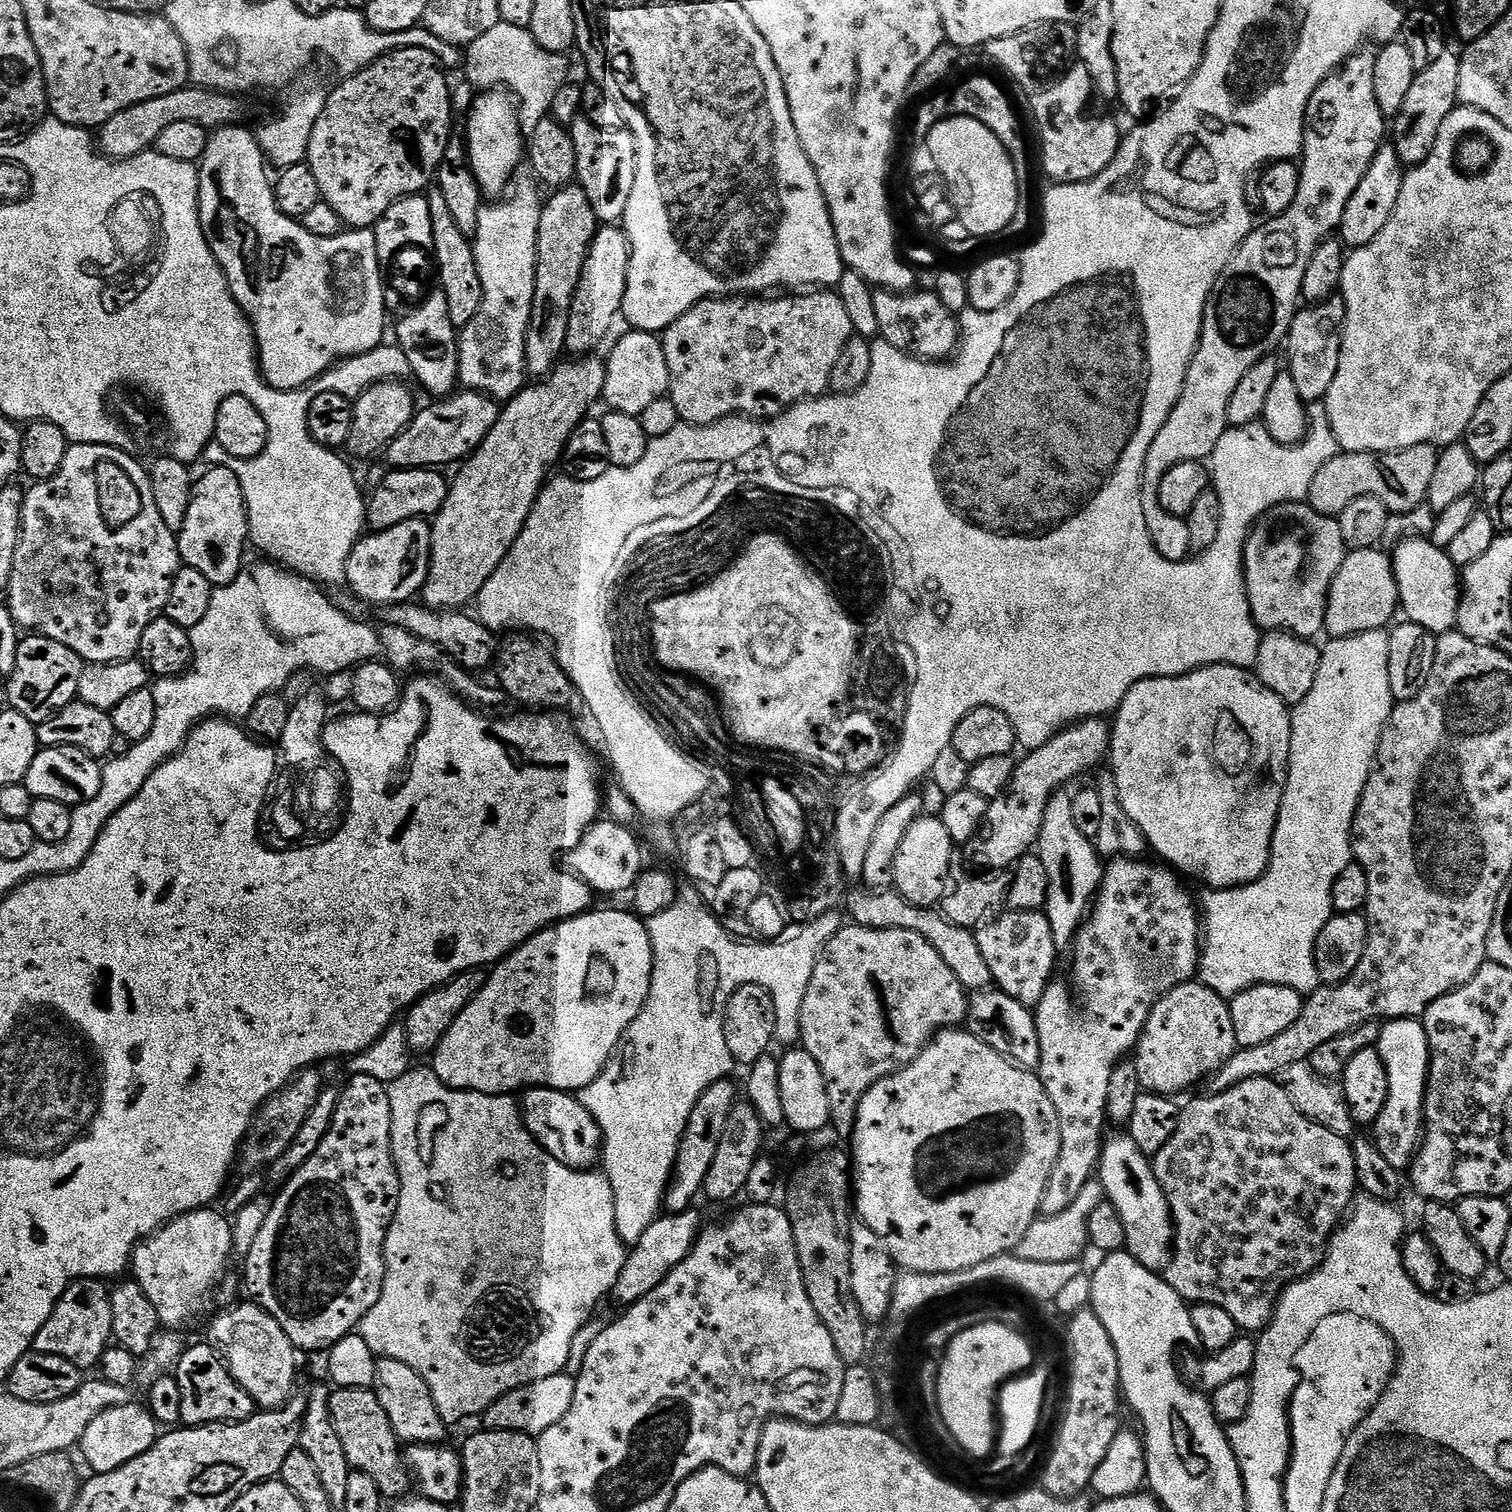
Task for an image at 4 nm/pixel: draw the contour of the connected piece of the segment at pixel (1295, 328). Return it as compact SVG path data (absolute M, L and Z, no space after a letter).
M1337 294L1323 300L1321 304L1301 307L1292 319L1286 341L1286 349L1288 348L1286 371L1294 378L1298 394L1306 402L1323 401L1330 386L1334 386L1334 378L1338 374L1338 358L1342 354L1345 318L1344 298Z

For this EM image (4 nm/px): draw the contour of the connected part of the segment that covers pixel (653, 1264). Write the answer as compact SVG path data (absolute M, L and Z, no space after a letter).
M696 1210L657 1216L646 1234L642 1234L640 1241L627 1253L622 1274L614 1287L614 1296L621 1300L621 1305L633 1304L650 1294L650 1290L654 1290L654 1286L658 1286L658 1282L662 1282L662 1278L666 1278L666 1274L670 1274L670 1270L674 1270L674 1266L678 1266L690 1254L705 1224L706 1220Z

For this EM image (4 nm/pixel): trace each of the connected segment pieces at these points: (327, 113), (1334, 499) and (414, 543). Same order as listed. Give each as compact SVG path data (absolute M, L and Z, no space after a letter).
M411 46L389 52L355 76L339 82L332 93L327 93L322 114L318 122L314 122L306 163L314 170L320 199L334 206L349 229L375 229L382 214L386 214L394 202L423 193L435 181L442 154L454 132L452 92L440 69L439 58L428 48Z
M1434 444L1410 446L1400 452L1385 452L1379 456L1375 452L1345 452L1330 458L1322 470L1318 470L1314 482L1310 482L1310 494L1306 503L1318 514L1338 518L1354 498L1373 496L1388 508L1389 513L1412 512L1424 508L1434 466L1438 466L1440 452Z
M427 519L398 522L390 530L361 535L346 561L347 587L368 604L407 604L423 589L432 553L432 526Z

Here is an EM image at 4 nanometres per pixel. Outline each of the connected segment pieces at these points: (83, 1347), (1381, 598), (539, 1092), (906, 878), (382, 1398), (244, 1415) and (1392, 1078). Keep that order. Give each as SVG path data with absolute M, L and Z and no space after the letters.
M103 1279L76 1280L64 1291L54 1306L46 1326L32 1339L32 1348L42 1354L58 1354L66 1362L74 1362L81 1370L95 1369L102 1354L113 1343L110 1318L110 1288Z
M1375 547L1357 552L1349 551L1345 555L1328 595L1324 632L1329 637L1379 632L1393 623L1392 615L1400 608L1398 582L1394 578L1391 555L1387 551L1380 551L1379 547Z
M529 1088L523 1096L524 1125L541 1148L568 1168L592 1170L597 1167L604 1147L604 1135L586 1106L582 1106L579 1095L553 1088Z
M921 814L914 826L906 830L902 846L898 846L898 858L894 862L896 875L895 891L900 892L910 902L923 908L936 908L946 890L950 874L950 858L954 845L946 826L942 826L939 815Z
M377 1359L374 1391L382 1410L386 1412L386 1418L390 1420L396 1439L405 1445L440 1444L443 1436L450 1432L449 1425L445 1424L434 1406L430 1386L426 1386L426 1382L422 1382L422 1374L418 1374L418 1370L410 1370L406 1362Z
M207 1342L185 1347L174 1375L182 1393L182 1421L189 1428L201 1428L203 1424L237 1424L255 1416L258 1409L254 1398L234 1382L227 1364L219 1351Z
M1416 1018L1387 1021L1380 1029L1380 1040L1375 1049L1386 1066L1388 1097L1374 1125L1374 1139L1378 1150L1382 1150L1382 1158L1386 1158L1390 1166L1404 1170L1411 1165L1424 1135L1424 1095L1430 1050L1423 1023Z

